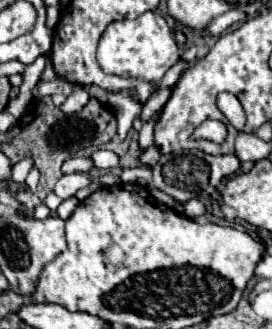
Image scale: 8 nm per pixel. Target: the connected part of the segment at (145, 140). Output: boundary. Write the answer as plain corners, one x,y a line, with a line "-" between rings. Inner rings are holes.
155,115
155,117
153,117
149,123
145,123
143,129
139,131
139,147
141,147
141,151
145,151
147,147
153,145
153,125
155,125
157,117
159,117
159,115

